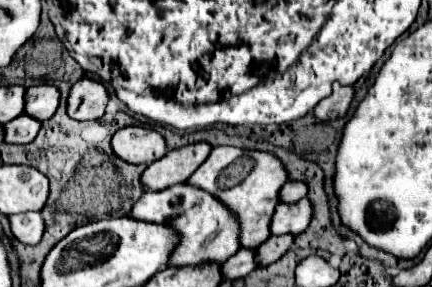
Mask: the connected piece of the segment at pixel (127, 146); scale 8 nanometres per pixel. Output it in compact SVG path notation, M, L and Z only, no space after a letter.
M143 126L121 128L113 136L111 146L117 156L131 164L153 164L155 160L163 158L169 150L163 134Z

